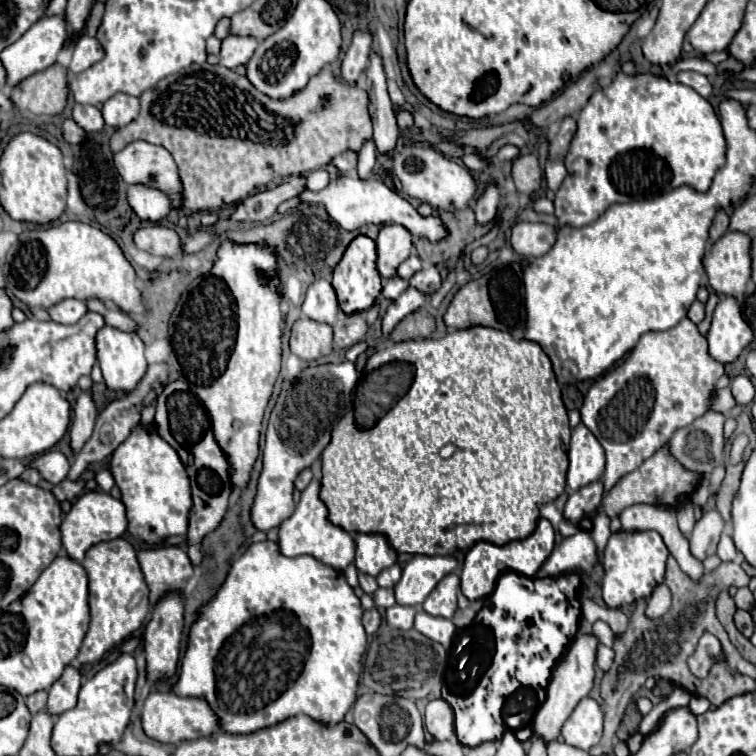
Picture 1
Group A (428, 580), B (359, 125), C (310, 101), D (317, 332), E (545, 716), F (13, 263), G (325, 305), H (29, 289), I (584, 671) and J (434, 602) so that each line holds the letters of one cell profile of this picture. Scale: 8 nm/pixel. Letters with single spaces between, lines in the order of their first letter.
A
B C
D
E I
F H
G
J

